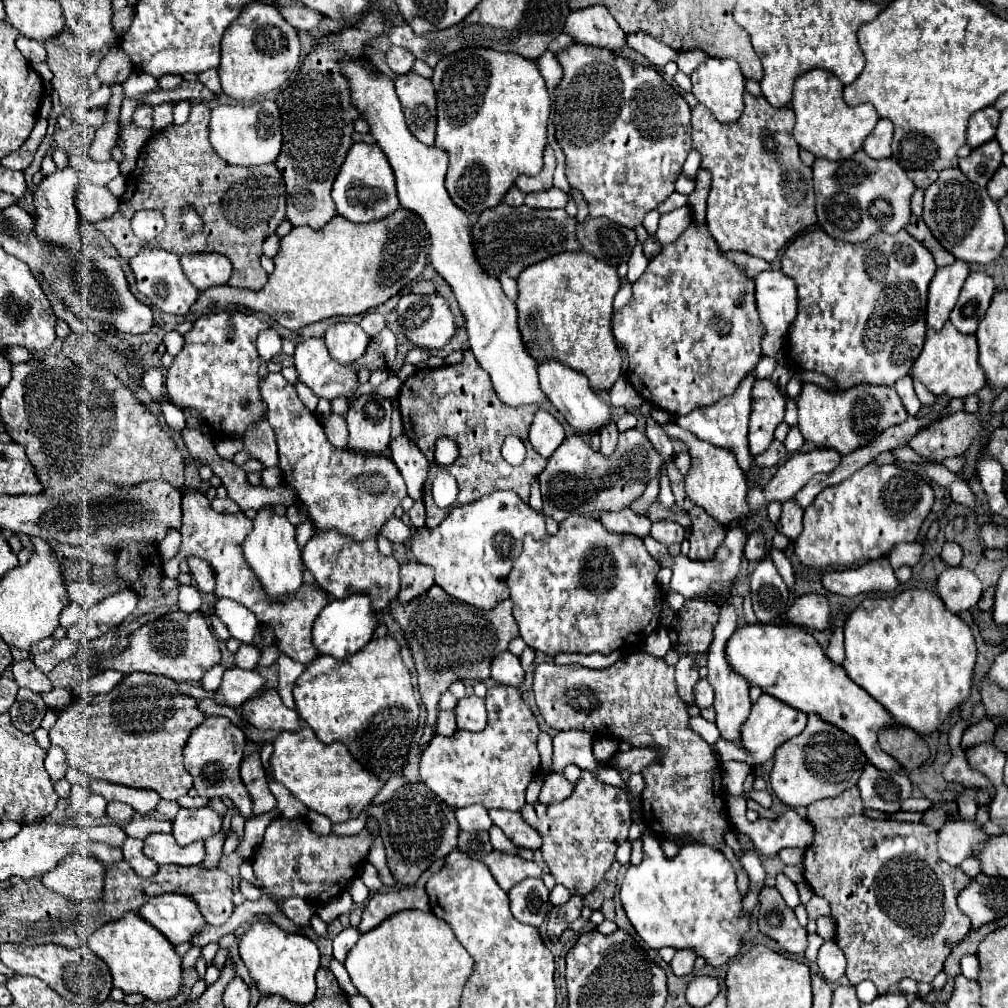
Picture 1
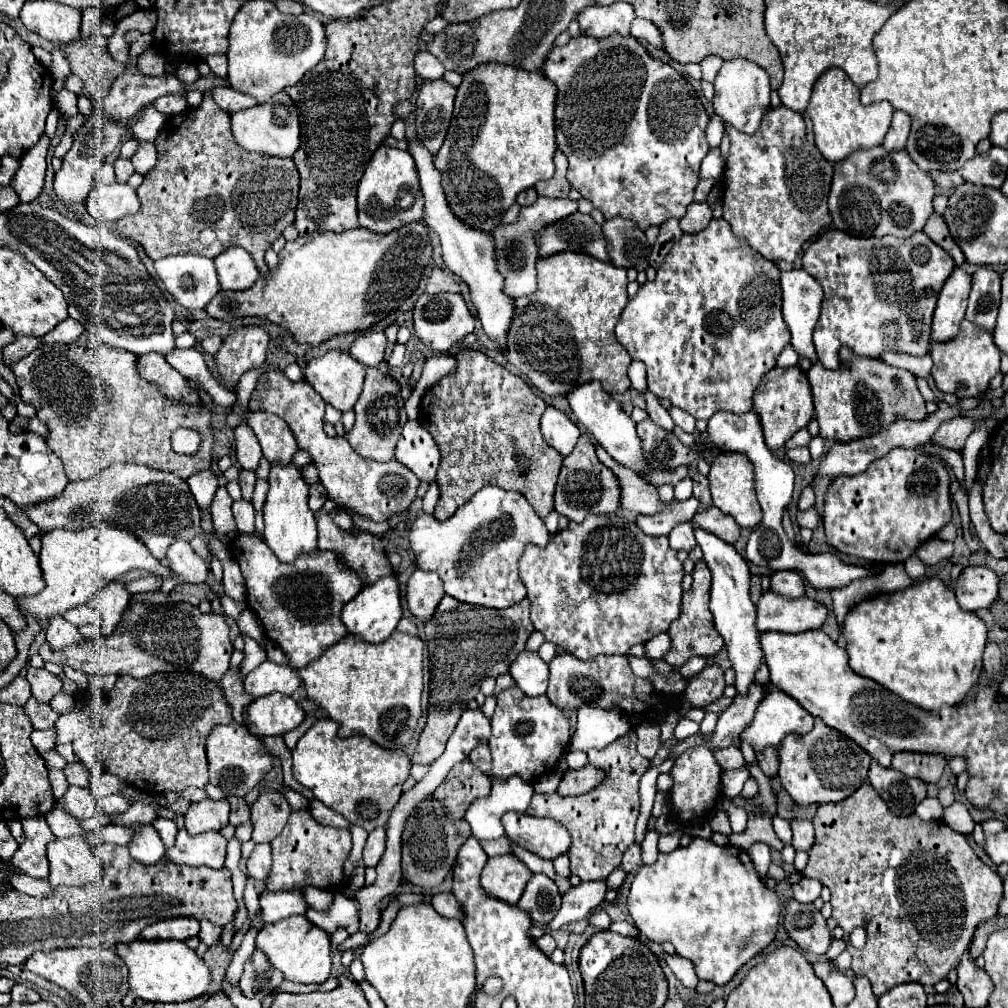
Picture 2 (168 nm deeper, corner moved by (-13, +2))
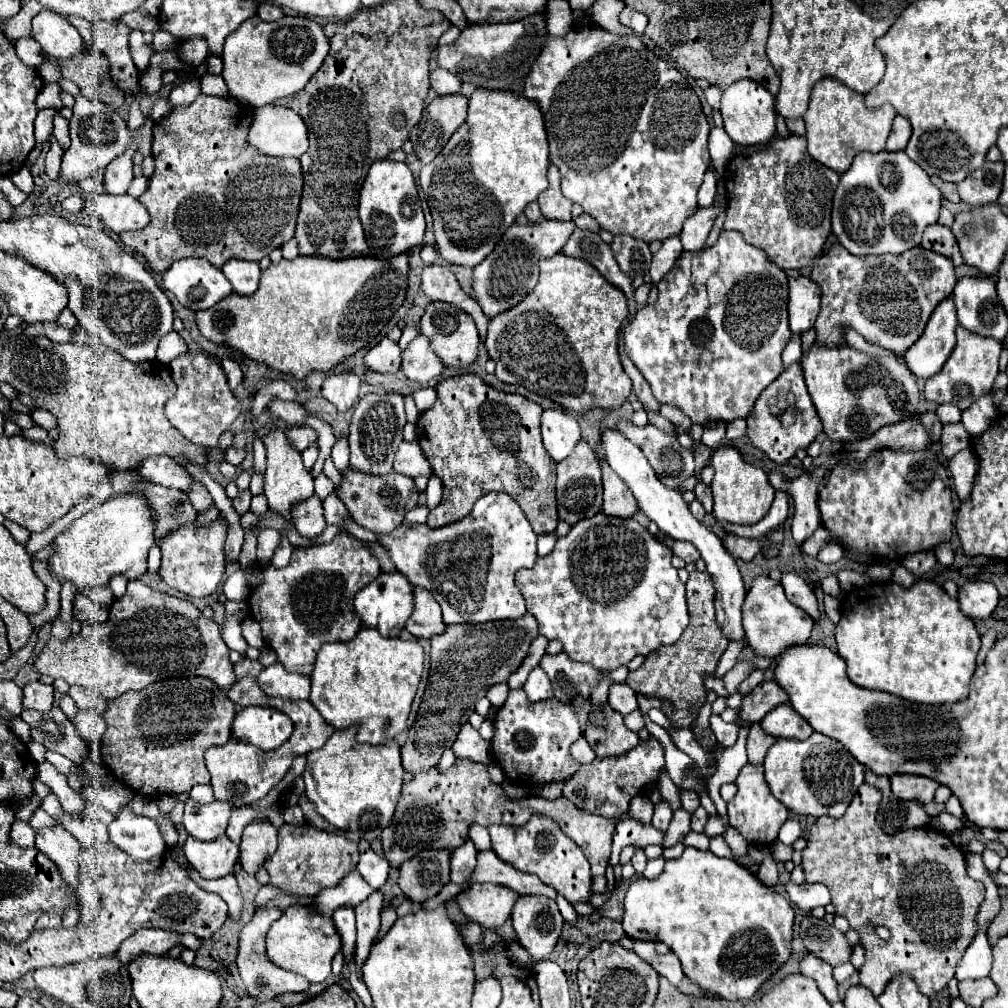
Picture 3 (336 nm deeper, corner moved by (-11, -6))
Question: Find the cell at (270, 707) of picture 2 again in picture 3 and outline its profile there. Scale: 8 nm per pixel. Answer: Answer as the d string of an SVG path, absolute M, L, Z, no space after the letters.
M248 706L232 722L232 738L258 746L260 750L276 750L294 730L292 720L274 708Z

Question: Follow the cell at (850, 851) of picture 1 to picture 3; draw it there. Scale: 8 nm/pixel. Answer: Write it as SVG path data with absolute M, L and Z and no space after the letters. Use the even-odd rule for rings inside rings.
M862 784L842 818L834 820L822 816L816 820L808 834L808 848L802 850L804 874L808 882L820 882L830 890L836 914L844 916L850 922L850 928L860 932L860 940L866 948L866 962L860 970L862 986L874 996L880 996L892 976L908 972L914 976L920 992L932 996L944 990L954 978L958 962L976 936L976 914L984 902L984 884L968 876L964 852L952 844L950 836L934 828L916 828L900 832L900 836L880 832L880 826L876 824L880 796L876 786ZM878 926L890 930L890 940L882 940L876 934Z

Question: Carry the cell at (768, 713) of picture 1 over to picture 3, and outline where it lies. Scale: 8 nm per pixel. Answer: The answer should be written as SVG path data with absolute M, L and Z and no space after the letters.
M782 704L768 712L764 720L760 722L766 734L772 734L776 738L796 738L796 740L806 740L814 730L812 726L790 706Z

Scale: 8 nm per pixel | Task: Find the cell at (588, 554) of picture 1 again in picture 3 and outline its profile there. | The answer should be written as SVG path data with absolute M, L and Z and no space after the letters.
M598 512L592 518L584 518L580 522L576 522L572 526L572 530L564 536L556 540L554 550L544 556L538 558L534 568L530 570L520 570L516 574L516 586L520 588L522 596L526 598L528 604L528 612L538 620L540 626L540 634L546 636L548 640L558 640L564 644L564 652L578 662L590 662L594 664L594 668L598 670L616 670L620 666L626 666L634 656L648 656L652 650L656 650L658 646L664 644L674 644L680 634L684 632L684 628L688 626L688 608L686 608L686 592L684 592L684 584L678 578L678 570L672 566L672 550L662 544L658 538L654 538L642 524L638 524L634 518L612 518L606 516L602 512Z

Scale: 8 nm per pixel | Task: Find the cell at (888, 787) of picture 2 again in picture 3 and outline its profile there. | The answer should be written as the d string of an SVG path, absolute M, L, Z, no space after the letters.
M866 770L866 782L870 786L878 786L882 790L882 802L878 808L876 822L880 828L888 834L896 834L910 828L924 828L928 826L930 816L924 812L924 808L916 802L898 800L892 796L890 780L886 776L878 776L872 770Z

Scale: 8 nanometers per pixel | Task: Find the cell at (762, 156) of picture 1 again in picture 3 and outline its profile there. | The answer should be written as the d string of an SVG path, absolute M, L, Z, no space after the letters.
M804 136L774 138L764 152L736 156L726 170L726 230L742 232L744 240L762 248L782 270L804 268L816 256L830 236L832 196L840 174L822 166L806 152Z

